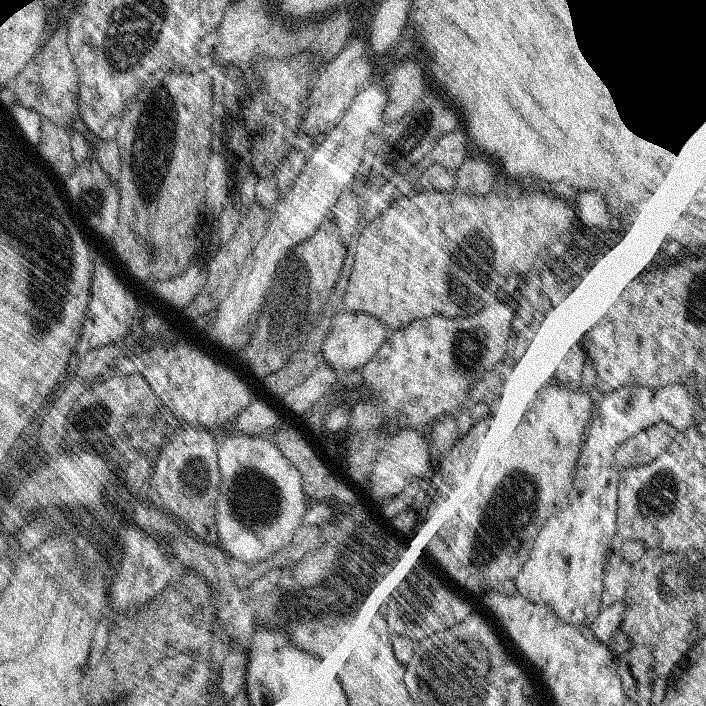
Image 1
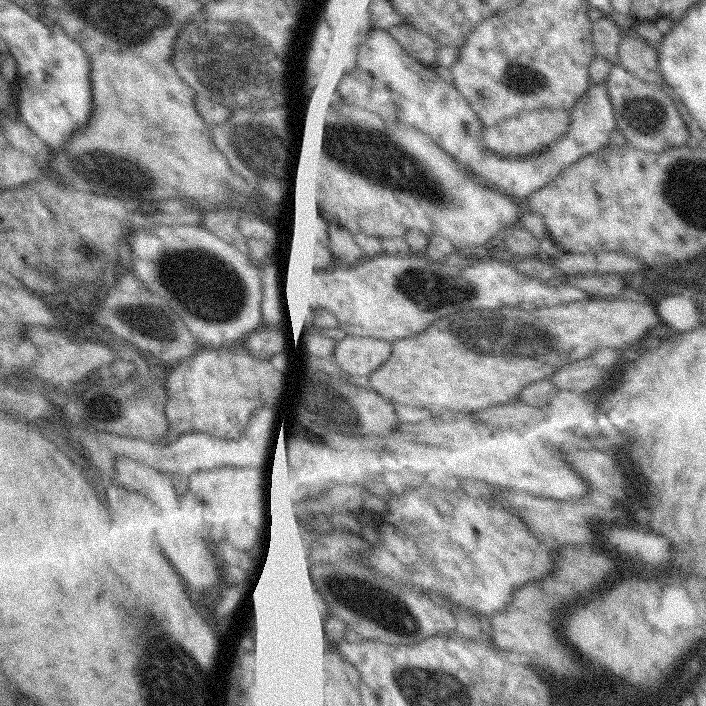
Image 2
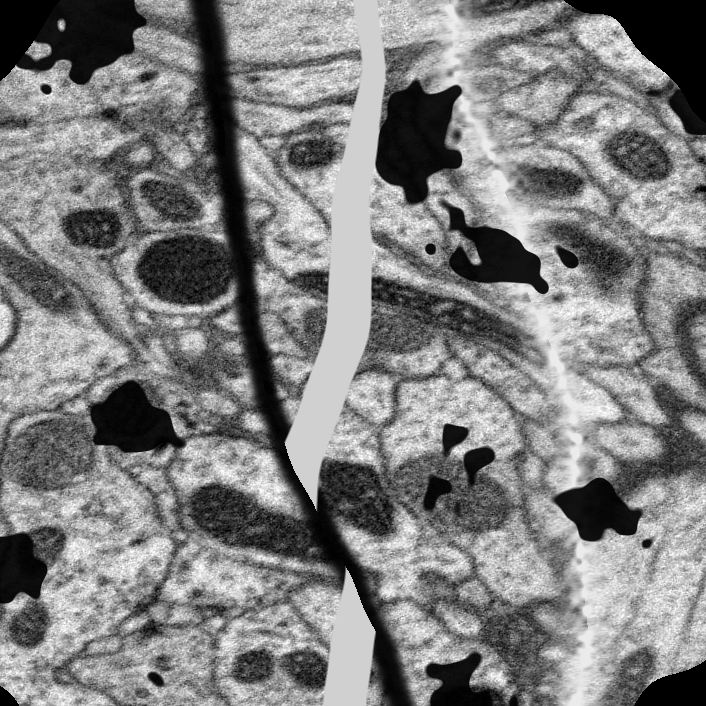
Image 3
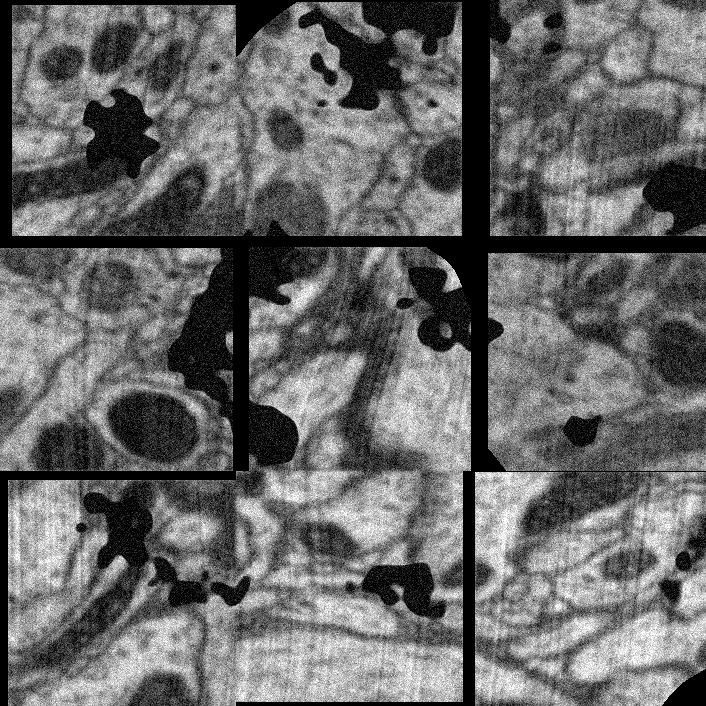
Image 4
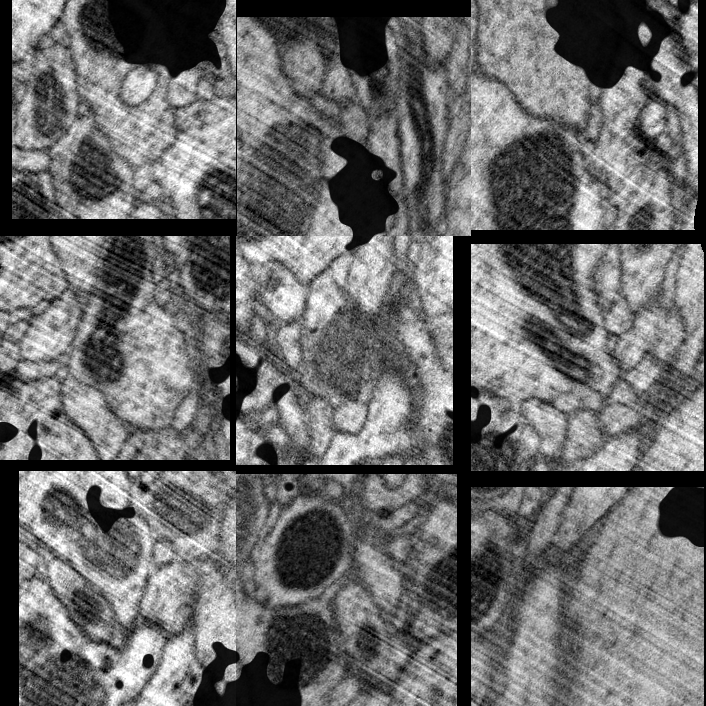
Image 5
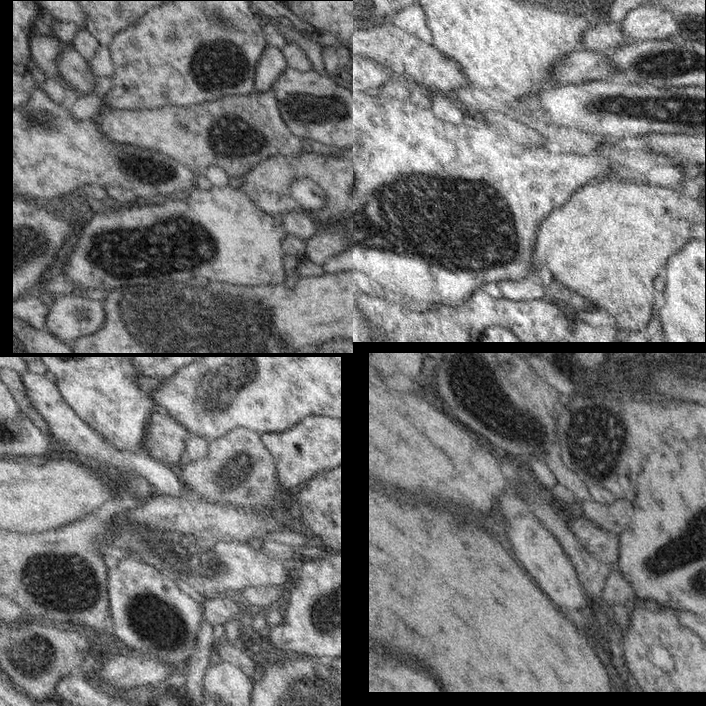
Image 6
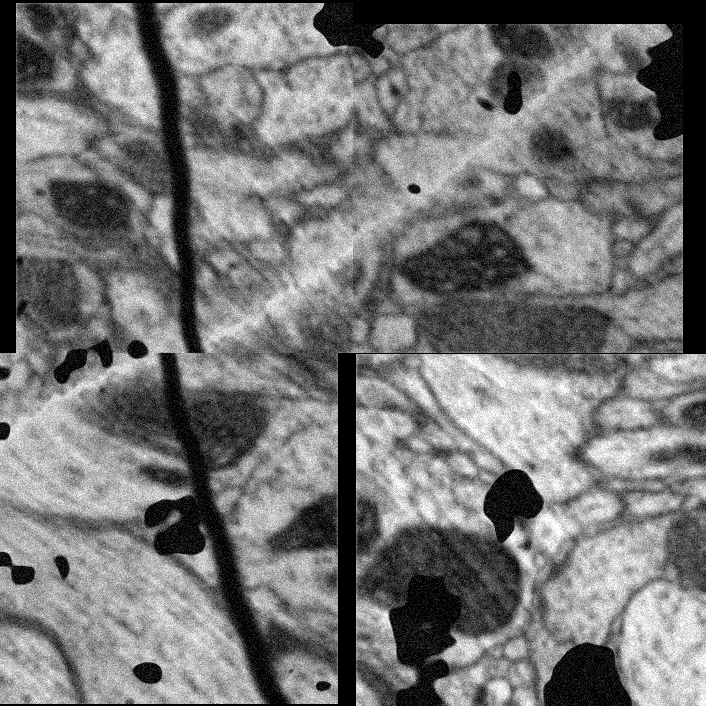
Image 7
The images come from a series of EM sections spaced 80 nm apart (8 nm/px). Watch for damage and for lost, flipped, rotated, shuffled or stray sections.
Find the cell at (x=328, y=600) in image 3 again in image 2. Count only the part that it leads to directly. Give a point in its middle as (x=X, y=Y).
(x=532, y=132)

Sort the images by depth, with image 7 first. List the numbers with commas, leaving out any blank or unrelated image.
7, 6, 5, 4, 3, 2, 1

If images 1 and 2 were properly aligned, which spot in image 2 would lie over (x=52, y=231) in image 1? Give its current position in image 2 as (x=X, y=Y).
(x=170, y=633)

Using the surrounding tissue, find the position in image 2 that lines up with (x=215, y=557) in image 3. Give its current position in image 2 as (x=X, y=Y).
(x=380, y=105)

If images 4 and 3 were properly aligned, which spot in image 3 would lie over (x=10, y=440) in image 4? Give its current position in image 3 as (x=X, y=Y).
(x=26, y=236)

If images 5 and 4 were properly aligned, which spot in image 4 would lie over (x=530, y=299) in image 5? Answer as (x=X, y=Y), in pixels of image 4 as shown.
(x=514, y=511)

